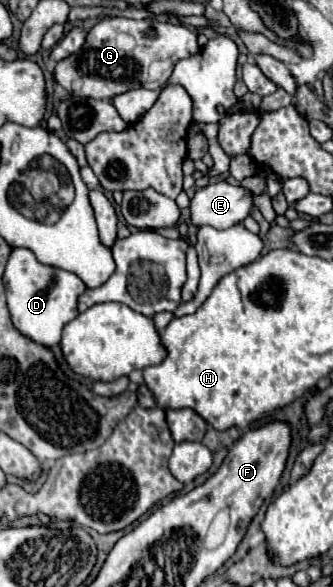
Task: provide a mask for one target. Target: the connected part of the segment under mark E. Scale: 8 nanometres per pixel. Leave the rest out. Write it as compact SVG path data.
M213 182L203 190L197 190L191 198L191 224L197 228L209 224L217 230L225 230L247 218L251 206L253 198L247 188L231 186L227 182Z

